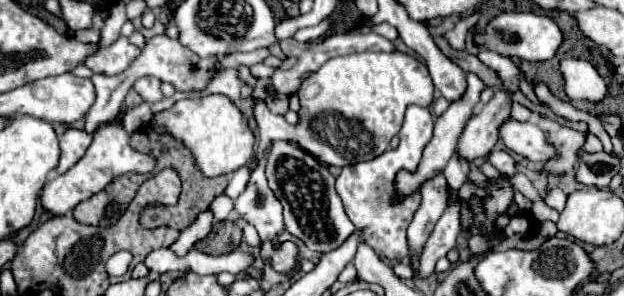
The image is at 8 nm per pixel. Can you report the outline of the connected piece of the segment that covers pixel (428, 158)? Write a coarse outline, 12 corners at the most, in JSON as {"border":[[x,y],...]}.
{"border":[[467,74],[467,94],[435,122],[415,174],[399,172],[405,198],[445,168],[457,138],[479,106],[485,84]]}

